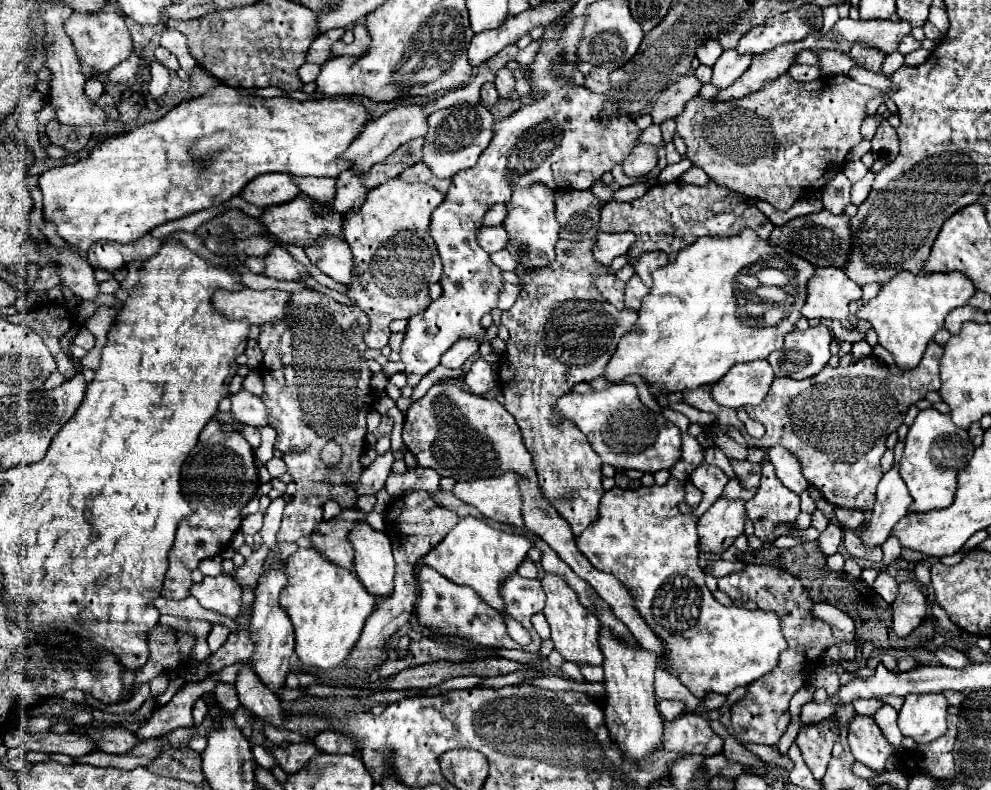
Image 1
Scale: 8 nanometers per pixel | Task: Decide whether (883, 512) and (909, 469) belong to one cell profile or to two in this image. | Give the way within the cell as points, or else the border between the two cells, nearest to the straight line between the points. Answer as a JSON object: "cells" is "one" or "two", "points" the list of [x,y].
{"cells":"two","points":[[905,441],[904,454],[900,458],[898,472],[904,479],[910,496],[913,498],[912,505],[909,507],[909,513]]}

